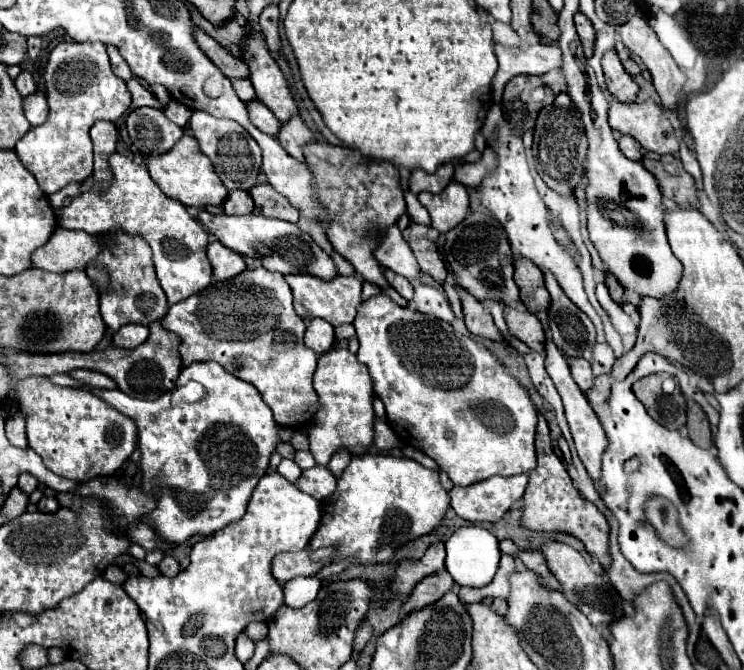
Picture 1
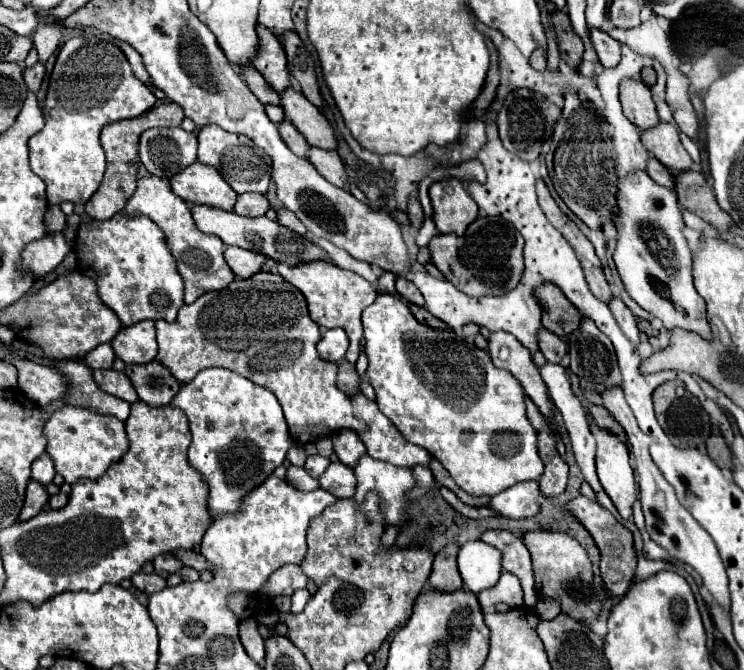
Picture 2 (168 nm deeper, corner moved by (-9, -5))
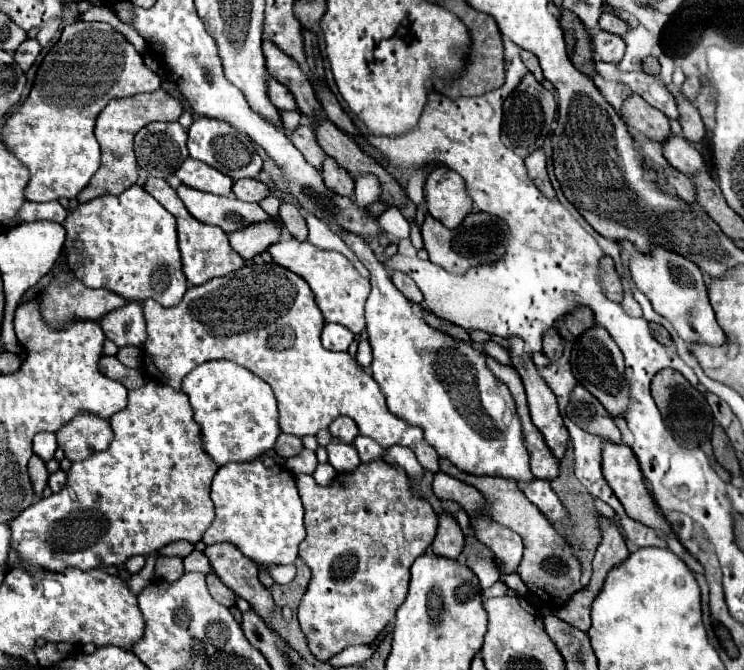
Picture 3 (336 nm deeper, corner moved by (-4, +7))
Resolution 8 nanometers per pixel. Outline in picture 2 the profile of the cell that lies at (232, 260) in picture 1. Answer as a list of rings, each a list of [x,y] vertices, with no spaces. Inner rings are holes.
[[[234,246],[226,248],[224,256],[226,256],[226,262],[228,262],[228,266],[232,268],[232,272],[234,272],[236,276],[240,276],[240,278],[250,278],[250,276],[254,276],[256,272],[260,272],[260,266],[262,266],[264,260],[268,258],[268,256],[264,256],[264,254],[258,254],[258,252],[252,252],[252,250],[234,248]]]

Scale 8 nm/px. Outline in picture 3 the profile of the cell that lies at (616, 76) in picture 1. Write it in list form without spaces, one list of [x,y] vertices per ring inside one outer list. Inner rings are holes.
[[[629,94],[623,100],[621,112],[631,128],[639,130],[641,134],[645,134],[651,140],[663,142],[671,134],[669,118],[661,110],[647,104],[639,94]]]

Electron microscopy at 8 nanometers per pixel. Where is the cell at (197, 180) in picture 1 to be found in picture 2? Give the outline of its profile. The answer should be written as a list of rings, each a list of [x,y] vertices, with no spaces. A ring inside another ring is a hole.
[[[194,162],[176,178],[170,180],[172,190],[190,204],[206,204],[222,210],[232,210],[238,194],[226,184],[214,166]]]

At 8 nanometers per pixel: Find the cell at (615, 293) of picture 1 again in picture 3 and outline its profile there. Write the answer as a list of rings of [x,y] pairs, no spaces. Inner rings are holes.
[[[654,322],[649,323],[653,337],[661,344],[667,346],[671,344],[670,333],[661,325]]]

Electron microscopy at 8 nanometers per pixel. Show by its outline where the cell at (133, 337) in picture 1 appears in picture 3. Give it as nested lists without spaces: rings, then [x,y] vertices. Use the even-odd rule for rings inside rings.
[[[127,302],[117,312],[109,312],[105,320],[99,322],[105,336],[121,346],[143,348],[147,340],[147,322],[143,316],[143,308],[137,302]]]

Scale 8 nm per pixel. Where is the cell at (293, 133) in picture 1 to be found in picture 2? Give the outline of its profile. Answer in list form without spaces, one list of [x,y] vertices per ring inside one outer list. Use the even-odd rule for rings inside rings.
[[[310,148],[310,162],[334,186],[338,186],[338,188],[348,186],[348,174],[346,174],[344,164],[342,164],[342,160],[340,160],[340,156],[336,152]]]

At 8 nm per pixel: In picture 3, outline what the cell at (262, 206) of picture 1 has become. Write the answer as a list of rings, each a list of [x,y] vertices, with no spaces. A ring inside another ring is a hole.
[[[283,202],[281,208],[279,208],[279,220],[291,232],[293,238],[297,238],[297,240],[307,238],[307,224],[305,224],[297,206],[293,206],[289,202]]]

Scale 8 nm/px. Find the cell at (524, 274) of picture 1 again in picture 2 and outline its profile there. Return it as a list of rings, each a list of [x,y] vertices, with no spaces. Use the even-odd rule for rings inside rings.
[[[544,284],[536,290],[538,298],[548,306],[544,314],[544,328],[566,340],[572,330],[576,330],[582,322],[582,314],[578,308],[560,292],[560,288],[552,284]]]

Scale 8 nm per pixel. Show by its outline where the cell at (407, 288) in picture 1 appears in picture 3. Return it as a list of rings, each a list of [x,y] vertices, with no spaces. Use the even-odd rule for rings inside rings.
[[[395,270],[395,272],[391,272],[391,280],[393,280],[393,284],[397,286],[397,290],[403,292],[403,296],[405,296],[407,300],[411,300],[411,302],[415,302],[415,304],[421,304],[421,302],[423,302],[423,294],[419,292],[417,284],[415,284],[407,274]]]

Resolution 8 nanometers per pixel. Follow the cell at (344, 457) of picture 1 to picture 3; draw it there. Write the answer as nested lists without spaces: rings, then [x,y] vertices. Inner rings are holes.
[[[337,418],[331,426],[329,426],[329,432],[335,440],[341,440],[345,444],[353,444],[353,440],[359,436],[359,430],[357,430],[357,424],[351,420],[351,418]]]

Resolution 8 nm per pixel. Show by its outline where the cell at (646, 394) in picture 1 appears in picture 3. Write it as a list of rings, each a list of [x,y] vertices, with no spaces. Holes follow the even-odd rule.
[[[665,368],[661,370],[653,382],[651,382],[651,396],[663,416],[665,426],[669,428],[671,436],[687,448],[697,448],[709,442],[711,438],[711,430],[713,430],[713,416],[711,416],[711,408],[707,404],[707,400],[695,392],[695,388],[675,370]]]

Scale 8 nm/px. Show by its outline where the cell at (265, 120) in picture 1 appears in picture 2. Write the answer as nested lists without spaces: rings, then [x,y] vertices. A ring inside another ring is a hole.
[[[284,120],[282,124],[278,124],[278,130],[280,130],[280,136],[282,140],[286,142],[286,146],[296,154],[296,156],[302,156],[302,158],[308,158],[308,142],[306,138],[296,130],[296,126],[288,120]]]

